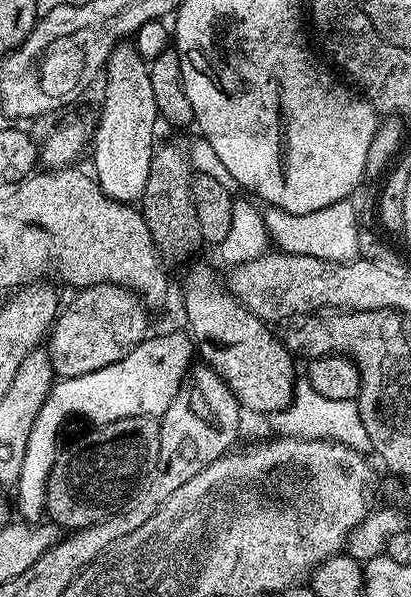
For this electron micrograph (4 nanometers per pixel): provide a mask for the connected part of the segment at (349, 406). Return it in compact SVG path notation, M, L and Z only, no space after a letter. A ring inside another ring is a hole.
M303 377L296 382L295 396L290 405L269 416L269 423L276 436L288 439L332 439L341 445L349 445L349 449L357 449L364 453L371 451L369 432L361 422L359 404L354 399L349 401L332 401L330 397L321 397L313 385Z

